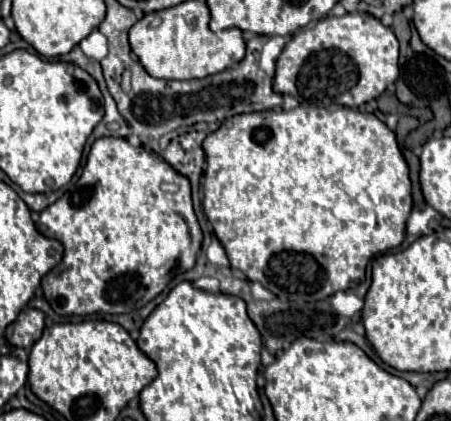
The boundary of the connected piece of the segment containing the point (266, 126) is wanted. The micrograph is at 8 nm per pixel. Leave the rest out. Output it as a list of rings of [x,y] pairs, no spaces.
[[[298,106],[294,110],[262,110],[252,114],[238,114],[226,118],[220,124],[220,130],[208,134],[202,142],[202,150],[206,156],[206,170],[204,170],[204,214],[214,226],[214,234],[224,246],[230,266],[240,270],[248,280],[260,282],[266,290],[276,294],[278,300],[324,300],[338,290],[350,290],[356,282],[364,278],[366,264],[380,252],[398,248],[404,240],[406,220],[412,210],[412,194],[410,194],[410,178],[406,160],[398,148],[394,132],[380,122],[374,114],[362,114],[357,109],[346,106],[336,106],[336,110],[322,108],[322,106]]]

